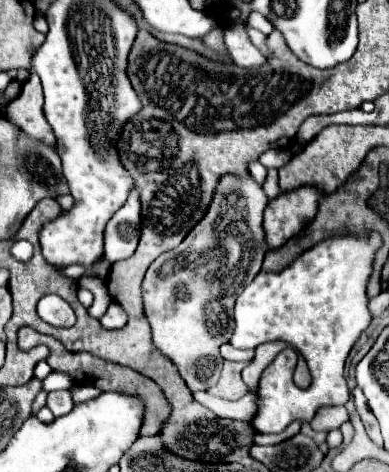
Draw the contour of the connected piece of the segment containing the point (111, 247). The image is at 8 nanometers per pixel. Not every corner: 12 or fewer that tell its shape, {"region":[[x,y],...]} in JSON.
{"region":[[140,193],[108,221],[104,257],[128,259],[140,241]]}

